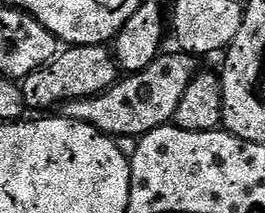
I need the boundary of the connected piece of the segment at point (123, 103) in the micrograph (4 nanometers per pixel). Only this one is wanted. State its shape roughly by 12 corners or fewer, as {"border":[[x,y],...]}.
{"border":[[172,50],[97,96],[65,100],[65,120],[106,136],[173,123],[197,57]]}

